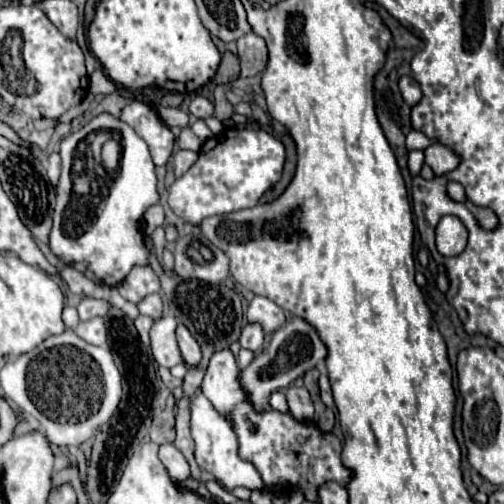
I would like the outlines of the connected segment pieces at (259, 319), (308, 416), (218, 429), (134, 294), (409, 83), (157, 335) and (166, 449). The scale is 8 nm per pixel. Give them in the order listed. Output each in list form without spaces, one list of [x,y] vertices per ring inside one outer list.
[[[256,295],[250,301],[248,311],[246,311],[246,319],[248,319],[248,323],[262,325],[266,335],[274,333],[278,327],[282,327],[286,323],[284,311],[274,301],[270,301],[266,297],[260,297],[260,295]]]
[[[288,387],[286,391],[286,401],[288,401],[288,407],[292,411],[292,415],[302,421],[302,423],[312,423],[312,417],[314,417],[314,405],[310,401],[310,395],[304,387]]]
[[[198,393],[192,401],[190,401],[190,431],[192,431],[192,439],[196,443],[196,463],[200,465],[200,469],[212,473],[216,477],[216,481],[220,485],[224,485],[228,491],[232,491],[234,487],[246,487],[246,489],[264,489],[264,483],[256,471],[256,467],[248,461],[242,461],[238,457],[238,443],[236,443],[236,435],[232,425],[222,419],[216,409],[210,405],[210,401],[206,401],[206,397],[202,393]]]
[[[150,263],[138,265],[130,271],[130,275],[122,281],[120,295],[132,303],[142,301],[150,293],[160,293],[160,279],[156,277]]]
[[[400,77],[400,91],[402,91],[402,97],[408,105],[416,105],[422,97],[420,85],[412,77]]]
[[[164,315],[154,321],[150,329],[150,341],[152,341],[152,355],[158,365],[162,367],[174,367],[182,361],[182,355],[178,351],[176,343],[176,319],[172,315]]]
[[[172,443],[160,447],[160,461],[162,461],[164,467],[168,469],[170,477],[174,477],[174,479],[178,479],[178,481],[190,479],[190,467],[188,467],[184,455],[182,455]]]

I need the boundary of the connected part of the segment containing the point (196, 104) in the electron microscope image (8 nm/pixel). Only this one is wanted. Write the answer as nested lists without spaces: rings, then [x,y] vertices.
[[[196,95],[196,97],[192,99],[192,103],[190,103],[190,113],[192,113],[194,117],[198,117],[198,119],[210,117],[210,115],[214,113],[214,105],[212,105],[206,97]]]

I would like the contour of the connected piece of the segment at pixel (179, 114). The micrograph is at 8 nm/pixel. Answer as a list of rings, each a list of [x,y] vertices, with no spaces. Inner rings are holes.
[[[158,107],[158,115],[168,127],[188,127],[188,113],[184,113],[180,109]]]

